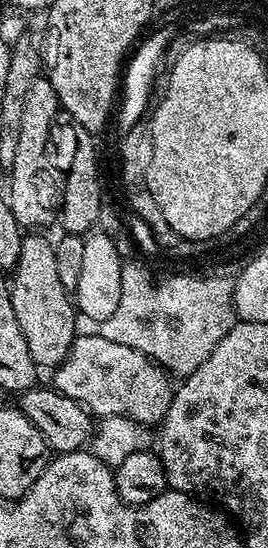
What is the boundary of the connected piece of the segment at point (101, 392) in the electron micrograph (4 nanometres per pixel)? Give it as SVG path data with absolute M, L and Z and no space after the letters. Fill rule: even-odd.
M98 334L76 335L67 357L57 365L53 375L53 387L95 418L127 416L137 424L158 426L165 418L165 410L169 410L173 395L172 377L151 357L121 346L121 342L109 342L109 338Z

